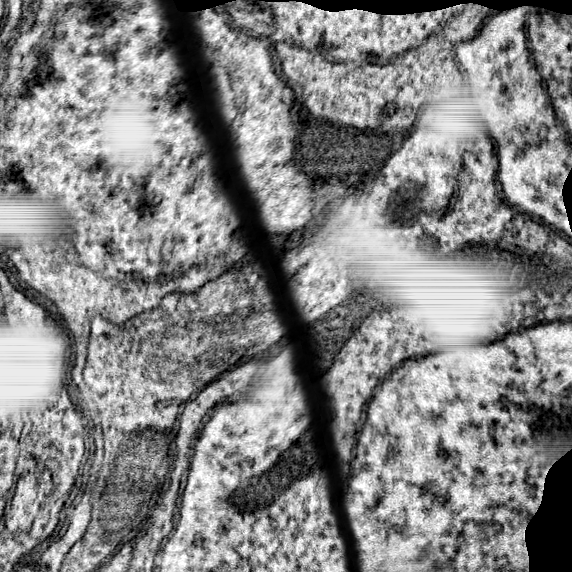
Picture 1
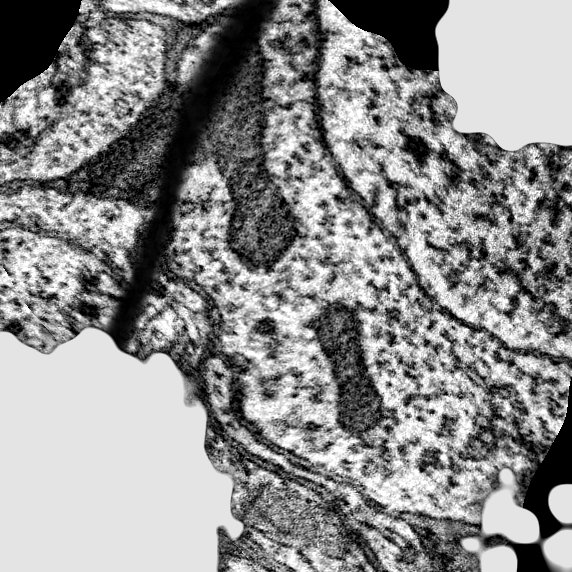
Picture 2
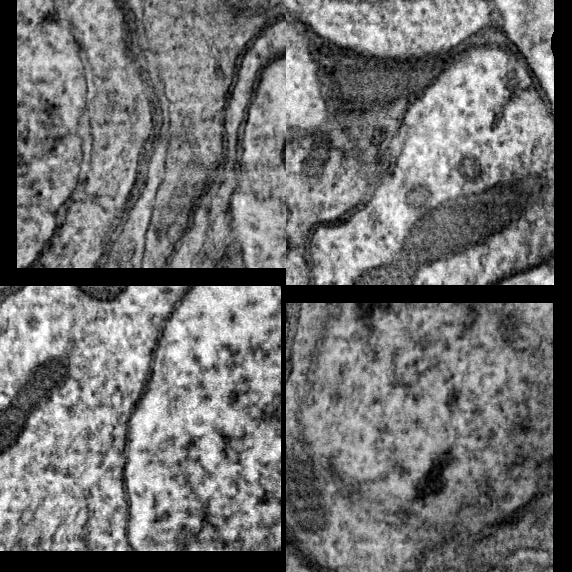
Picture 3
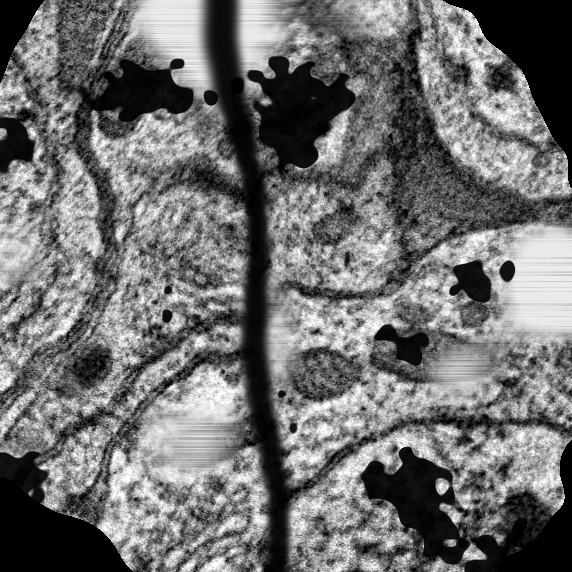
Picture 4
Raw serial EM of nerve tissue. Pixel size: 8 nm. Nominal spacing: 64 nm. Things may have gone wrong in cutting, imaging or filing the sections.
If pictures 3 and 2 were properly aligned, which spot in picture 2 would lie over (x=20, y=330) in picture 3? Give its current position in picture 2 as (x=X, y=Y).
(x=264, y=344)

